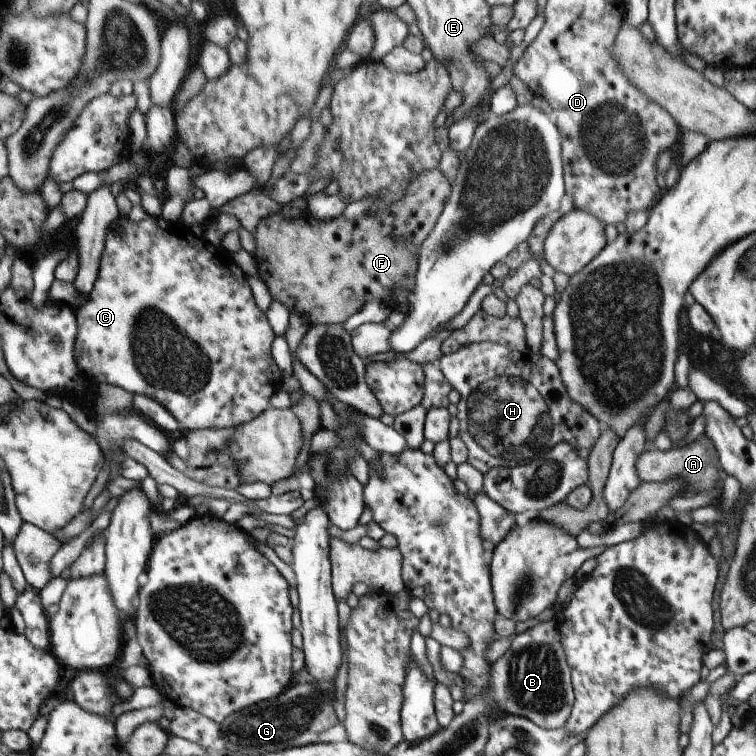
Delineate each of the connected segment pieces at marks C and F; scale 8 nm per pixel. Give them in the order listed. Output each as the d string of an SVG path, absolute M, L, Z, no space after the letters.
M117 216L109 225L104 240L100 267L93 290L89 291L88 300L74 313L76 335L73 343L73 360L78 372L90 383L112 384L119 386L133 395L143 395L164 406L183 430L231 429L241 423L253 420L269 407L269 397L284 385L285 378L273 362L270 346L274 337L265 313L253 302L249 285L242 270L233 262L231 253L220 245L214 247L203 238L196 238L187 233L180 225L161 222L160 218L146 216L138 223L132 223L127 217Z
M430 168L423 173L423 178L413 186L413 190L404 192L392 205L374 215L363 214L353 220L339 215L322 221L308 215L306 210L293 219L285 219L279 212L269 214L259 220L252 233L258 278L266 286L271 299L278 300L290 313L305 315L308 328L317 323L341 325L370 300L393 304L391 298L395 289L409 291L407 296L410 297L420 246L441 214L450 190L451 184L444 174L437 168Z

